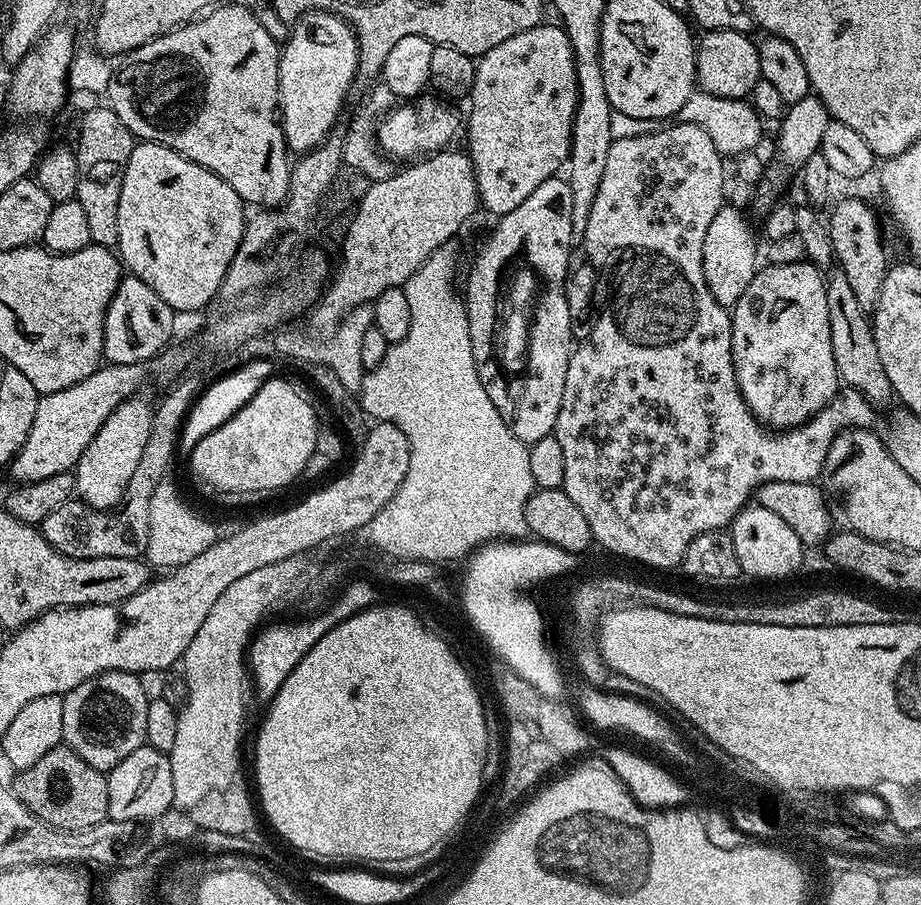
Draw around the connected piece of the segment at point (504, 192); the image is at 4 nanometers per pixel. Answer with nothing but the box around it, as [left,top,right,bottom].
[466,22,577,217]

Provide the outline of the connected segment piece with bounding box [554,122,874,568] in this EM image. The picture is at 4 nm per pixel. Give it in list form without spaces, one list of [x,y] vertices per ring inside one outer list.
[[[672,122],[667,126],[662,126],[656,132],[647,132],[646,134],[638,134],[632,138],[618,138],[613,140],[610,146],[610,152],[606,154],[606,166],[602,169],[602,180],[598,182],[598,192],[594,194],[594,204],[590,206],[590,216],[586,218],[586,230],[582,237],[584,243],[584,252],[589,261],[597,269],[603,270],[607,266],[608,260],[617,260],[620,265],[616,268],[616,285],[612,288],[612,297],[608,300],[608,305],[604,308],[604,313],[595,317],[592,325],[592,333],[588,335],[588,339],[583,341],[579,346],[573,347],[572,357],[568,363],[566,370],[566,386],[562,386],[562,406],[558,410],[558,418],[556,419],[555,435],[558,442],[562,445],[562,455],[566,462],[566,478],[564,479],[564,493],[570,498],[570,502],[574,502],[574,506],[578,506],[578,510],[582,510],[582,518],[586,518],[586,522],[592,531],[592,539],[597,545],[601,544],[608,552],[613,552],[616,556],[625,556],[628,560],[637,560],[640,564],[649,564],[652,568],[672,568],[681,563],[686,554],[686,550],[690,546],[690,542],[698,534],[706,534],[707,532],[719,532],[727,529],[732,521],[744,511],[749,503],[750,497],[755,493],[760,485],[766,482],[802,482],[813,483],[821,479],[824,463],[826,462],[826,454],[830,450],[830,446],[834,442],[834,438],[838,433],[843,432],[846,428],[872,428],[872,411],[874,405],[872,401],[867,400],[865,396],[854,388],[847,386],[841,387],[836,393],[833,400],[828,403],[822,410],[818,410],[816,416],[812,416],[804,424],[797,424],[794,428],[781,431],[777,434],[775,431],[769,430],[765,425],[753,416],[752,412],[746,406],[746,402],[740,393],[740,387],[736,381],[734,374],[734,362],[732,361],[732,318],[729,309],[724,308],[718,302],[714,302],[714,296],[710,294],[710,290],[706,286],[706,278],[702,274],[702,242],[706,238],[706,229],[710,226],[710,222],[714,222],[714,214],[718,214],[718,210],[725,207],[726,197],[724,195],[724,181],[726,173],[724,173],[725,157],[721,156],[720,151],[714,146],[714,142],[710,142],[710,134],[706,134],[706,130],[702,130],[702,126],[697,124],[682,124]]]

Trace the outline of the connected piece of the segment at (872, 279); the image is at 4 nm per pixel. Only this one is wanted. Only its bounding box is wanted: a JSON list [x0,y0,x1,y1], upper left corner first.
[826,196,890,310]

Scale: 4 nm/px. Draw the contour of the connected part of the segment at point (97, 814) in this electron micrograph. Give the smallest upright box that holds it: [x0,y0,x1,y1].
[14,746,108,833]

